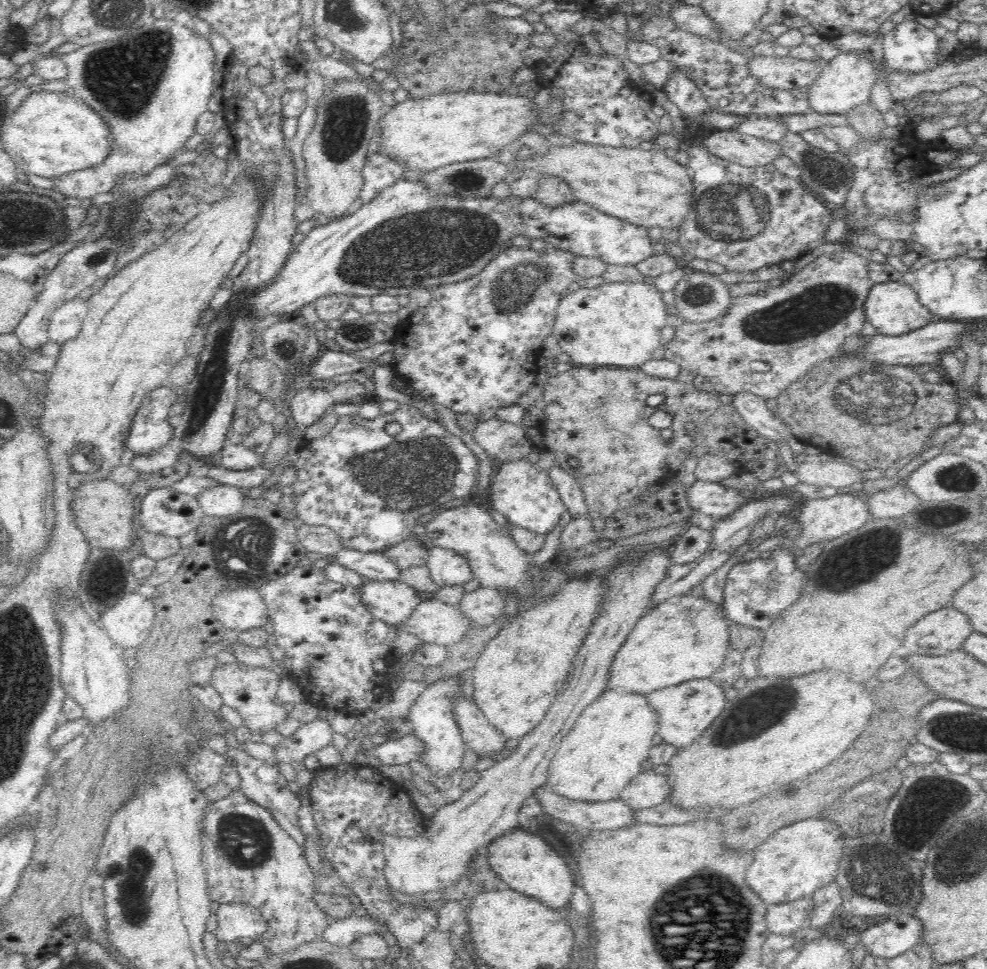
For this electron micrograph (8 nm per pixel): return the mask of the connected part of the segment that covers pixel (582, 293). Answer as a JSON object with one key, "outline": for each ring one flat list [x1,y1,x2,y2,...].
{"outline":[[646,282,604,283,597,288,580,288,560,301,552,336,558,339,562,351,570,357,573,366,637,368,648,362,652,358,652,352,660,348,661,329,673,322,662,294,654,284]]}

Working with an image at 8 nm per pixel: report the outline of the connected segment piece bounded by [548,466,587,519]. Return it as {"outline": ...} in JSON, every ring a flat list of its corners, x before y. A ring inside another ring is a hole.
{"outline":[[553,466,548,474,571,518,586,517,587,504,582,486,567,468]]}

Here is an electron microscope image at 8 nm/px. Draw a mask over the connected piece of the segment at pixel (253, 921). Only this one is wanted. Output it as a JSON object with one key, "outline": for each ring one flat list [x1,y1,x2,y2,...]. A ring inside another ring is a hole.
{"outline":[[222,904,216,912,218,922,213,932,218,940,238,941,238,938,262,940,268,921,250,904]]}

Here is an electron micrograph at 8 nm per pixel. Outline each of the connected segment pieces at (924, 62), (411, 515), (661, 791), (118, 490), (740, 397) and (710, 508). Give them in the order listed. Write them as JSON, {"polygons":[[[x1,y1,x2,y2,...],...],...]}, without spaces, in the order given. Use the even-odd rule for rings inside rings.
{"polygons":[[[912,16,882,36,886,68,900,74,921,73,946,61,938,49,932,29,912,20]],[[398,403,396,411,392,413,383,412,378,418,374,418,374,420,366,420,359,414,339,416,337,423,331,428,328,434,318,439,307,440,301,443,300,455,295,462,295,467,297,468,297,478,289,492,294,498,296,506,291,509,302,519,303,524,325,526,334,530,334,532,340,535,340,541,342,541,342,545,345,548,356,549,362,552,383,552,387,547,394,546,411,537,413,535,412,530,416,526,419,516,432,512,436,506,450,502,450,500,470,498,477,484,476,474,478,474,479,464,472,450,464,444,460,437,450,433,442,423,422,414,414,405],[388,422,398,422,402,426,402,431,396,436,386,433,386,424]],[[650,770,635,776,621,792,620,800,630,808,652,808,668,801,673,784,668,777]],[[112,480,86,482,78,488,72,504,74,504,72,511,76,515,74,520,92,547,126,550,134,544,136,539,136,527,133,524,135,508,128,487]],[[741,392,733,396,732,403,738,414,752,425,756,432,772,442,786,441,793,436,788,424,768,409,763,397,753,392]],[[696,480,686,491,690,506,713,517,715,521,734,514,751,500,749,493,705,480]]]}

